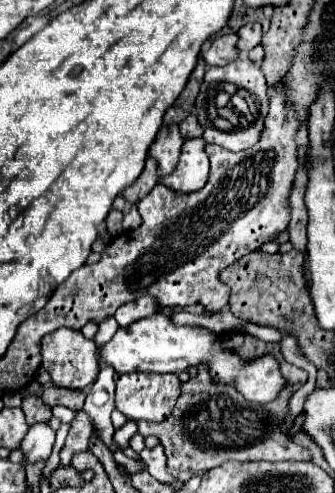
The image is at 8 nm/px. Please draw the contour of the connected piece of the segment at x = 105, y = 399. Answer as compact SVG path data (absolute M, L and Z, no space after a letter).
M101 362L99 378L87 390L87 400L83 410L93 418L96 434L99 434L111 451L117 451L119 446L113 441L115 428L111 422L111 412L115 408L115 400L113 400L115 378L113 376L115 376L115 370L111 366L105 366L105 362Z

